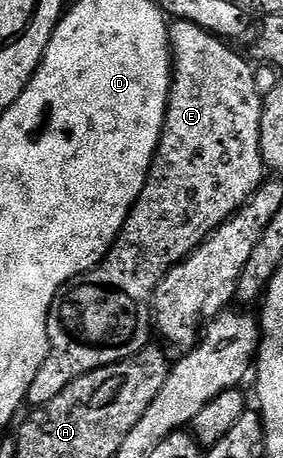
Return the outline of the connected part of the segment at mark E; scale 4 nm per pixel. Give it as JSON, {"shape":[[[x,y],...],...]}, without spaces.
{"shape":[[[172,19],[169,24],[169,31],[173,49],[171,96],[167,100],[167,117],[163,123],[163,133],[159,139],[151,169],[147,171],[147,181],[137,198],[137,202],[131,207],[131,214],[123,224],[123,229],[119,232],[119,237],[115,239],[115,245],[111,247],[106,258],[96,268],[88,268],[81,275],[70,280],[60,290],[58,296],[55,297],[55,301],[51,303],[51,312],[47,315],[47,357],[41,366],[41,370],[37,370],[37,378],[33,378],[33,386],[29,386],[27,391],[26,403],[28,405],[31,404],[30,407],[32,409],[40,408],[49,402],[53,402],[53,398],[57,398],[57,394],[61,394],[61,390],[65,390],[65,386],[69,386],[77,378],[81,378],[98,368],[128,360],[129,357],[136,356],[142,348],[148,347],[150,340],[147,339],[150,338],[151,332],[153,336],[155,291],[165,278],[165,274],[169,274],[169,270],[176,268],[186,256],[191,255],[191,253],[201,247],[214,234],[216,228],[220,228],[230,216],[235,215],[247,203],[251,195],[258,190],[260,184],[264,183],[265,169],[261,158],[261,110],[263,109],[264,95],[257,90],[257,82],[255,81],[256,69],[253,67],[252,61],[250,59],[247,61],[245,57],[238,56],[231,49],[234,47],[228,41],[219,39],[212,32],[206,32],[204,28],[197,26],[193,22]]]}

